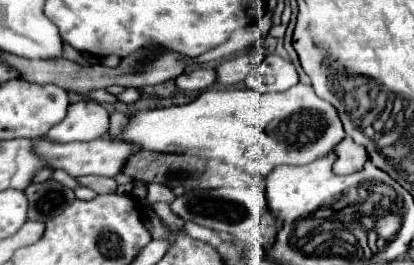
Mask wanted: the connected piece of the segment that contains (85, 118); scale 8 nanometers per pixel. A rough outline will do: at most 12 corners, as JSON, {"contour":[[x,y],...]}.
{"contour":[[91,99],[69,105],[43,137],[93,141],[109,131],[107,109]]}

